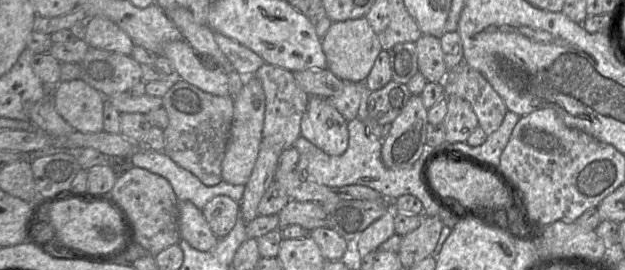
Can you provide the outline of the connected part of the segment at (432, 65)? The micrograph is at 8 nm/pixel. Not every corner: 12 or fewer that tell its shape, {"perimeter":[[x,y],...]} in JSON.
{"perimeter":[[440,38],[415,42],[418,71],[427,82],[447,73]]}

